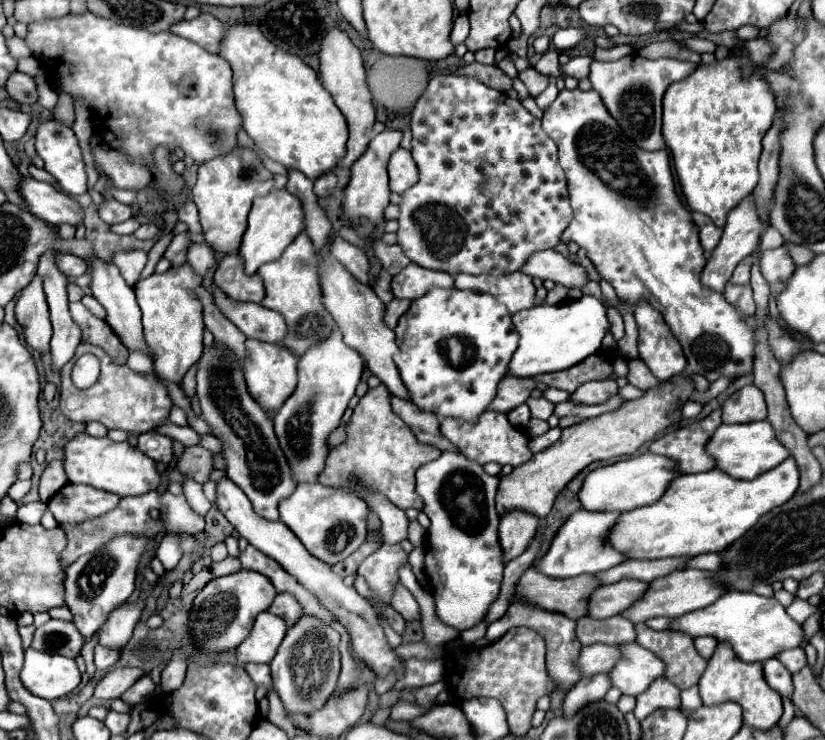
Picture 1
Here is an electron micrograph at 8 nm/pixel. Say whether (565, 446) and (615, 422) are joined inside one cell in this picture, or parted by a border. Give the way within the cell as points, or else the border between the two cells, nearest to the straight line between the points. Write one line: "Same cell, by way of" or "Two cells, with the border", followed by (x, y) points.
Same cell, by way of (568, 446)

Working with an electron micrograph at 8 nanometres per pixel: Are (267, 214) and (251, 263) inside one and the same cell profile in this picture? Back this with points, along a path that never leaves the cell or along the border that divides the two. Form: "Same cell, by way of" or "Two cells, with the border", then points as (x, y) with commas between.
Same cell, by way of (250, 256)

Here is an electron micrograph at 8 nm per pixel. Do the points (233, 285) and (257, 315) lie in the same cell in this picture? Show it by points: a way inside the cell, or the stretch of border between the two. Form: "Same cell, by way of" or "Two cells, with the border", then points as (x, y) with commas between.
Two cells, with the border (214, 282), (220, 289), (222, 289), (222, 291), (225, 291), (227, 293), (227, 296), (229, 298), (232, 298), (233, 300), (260, 304)

